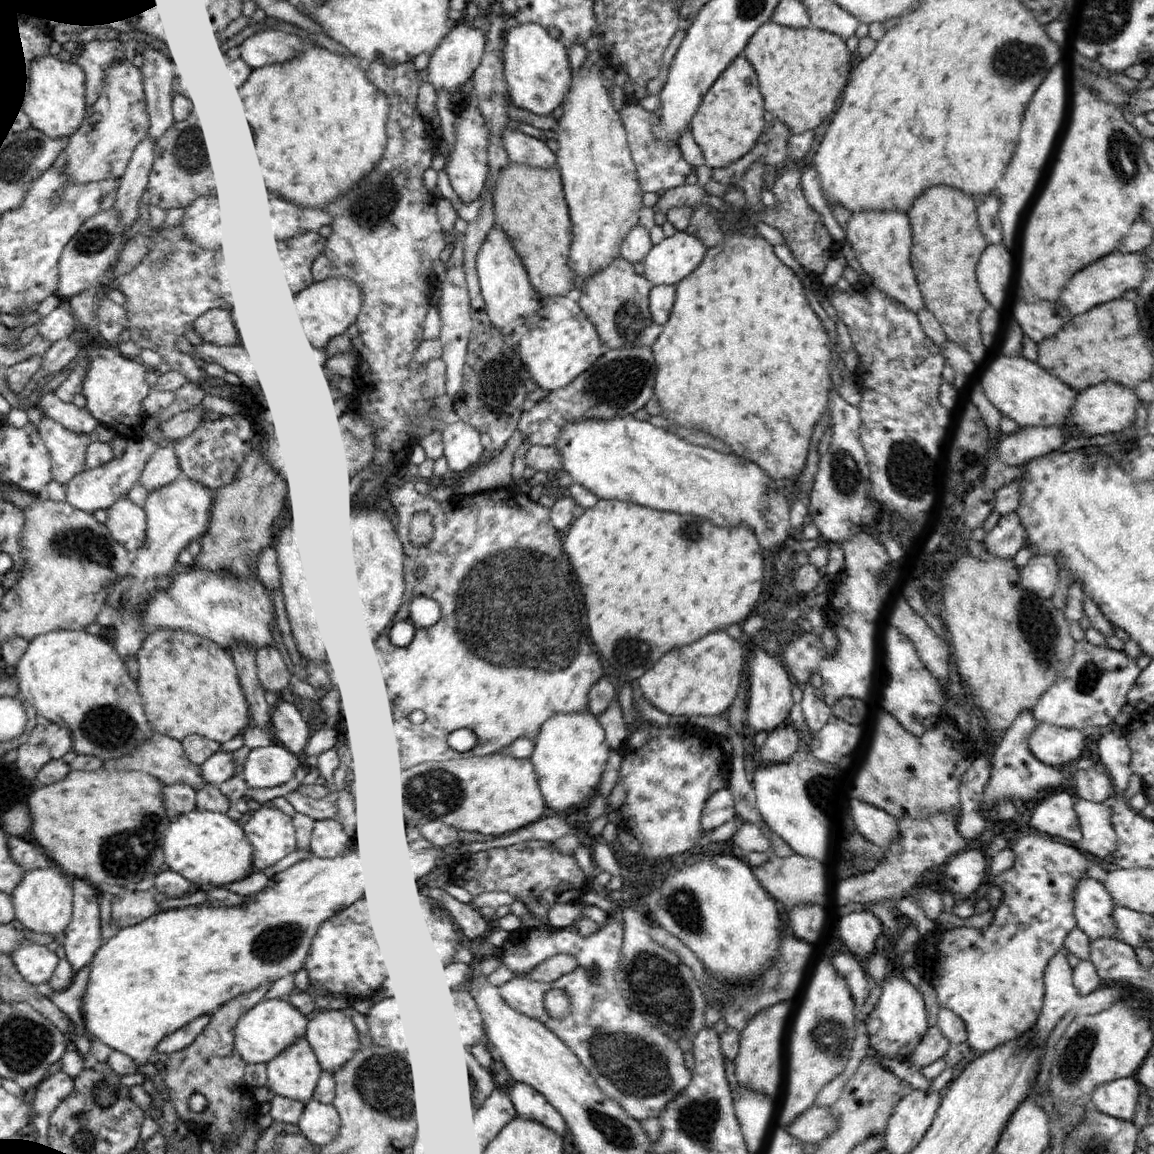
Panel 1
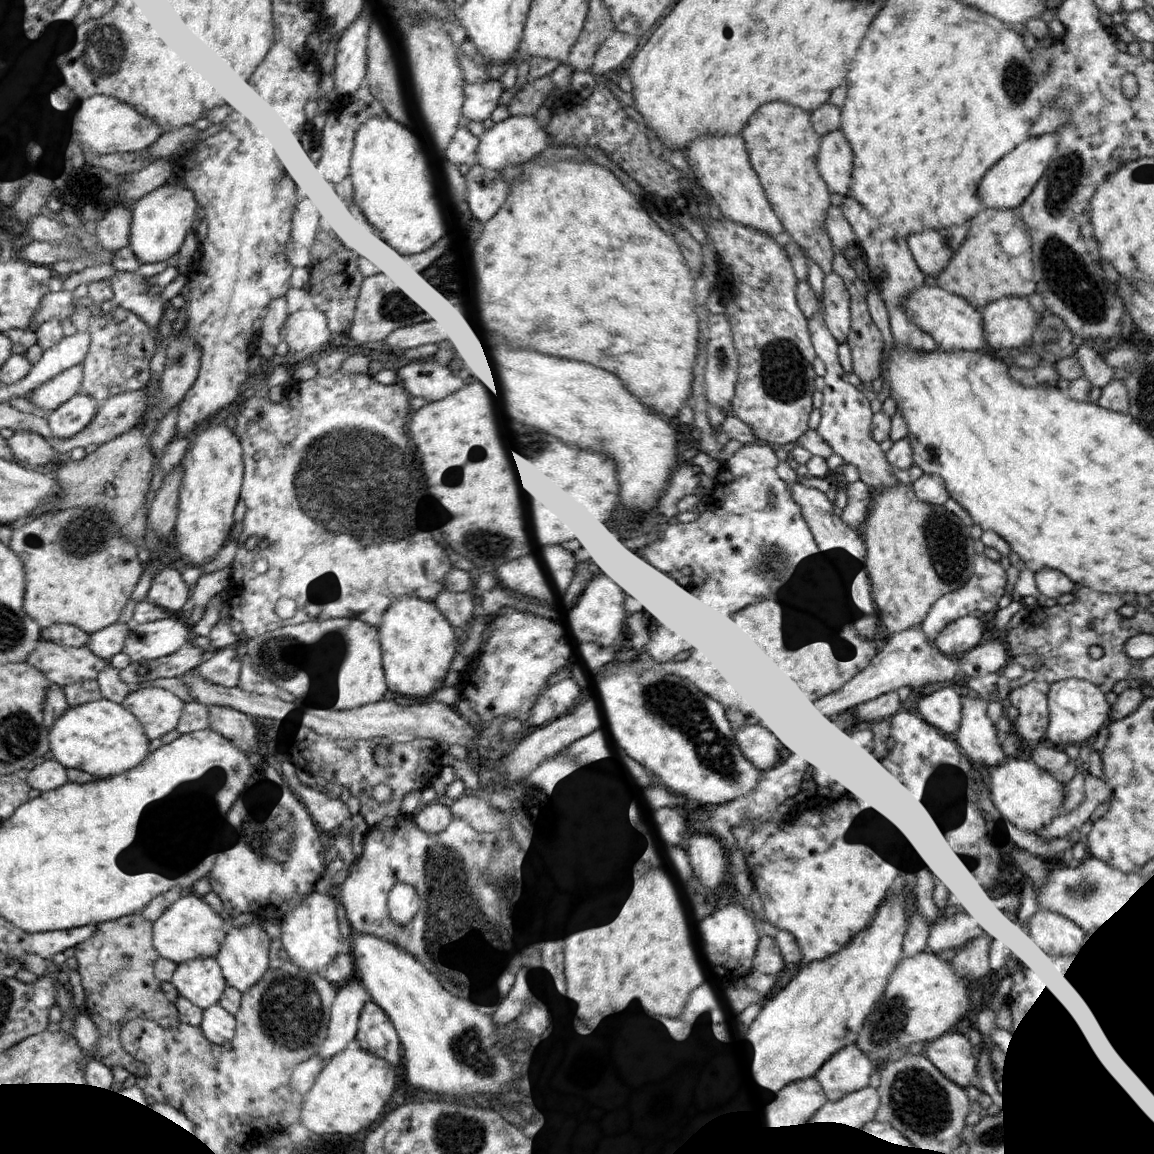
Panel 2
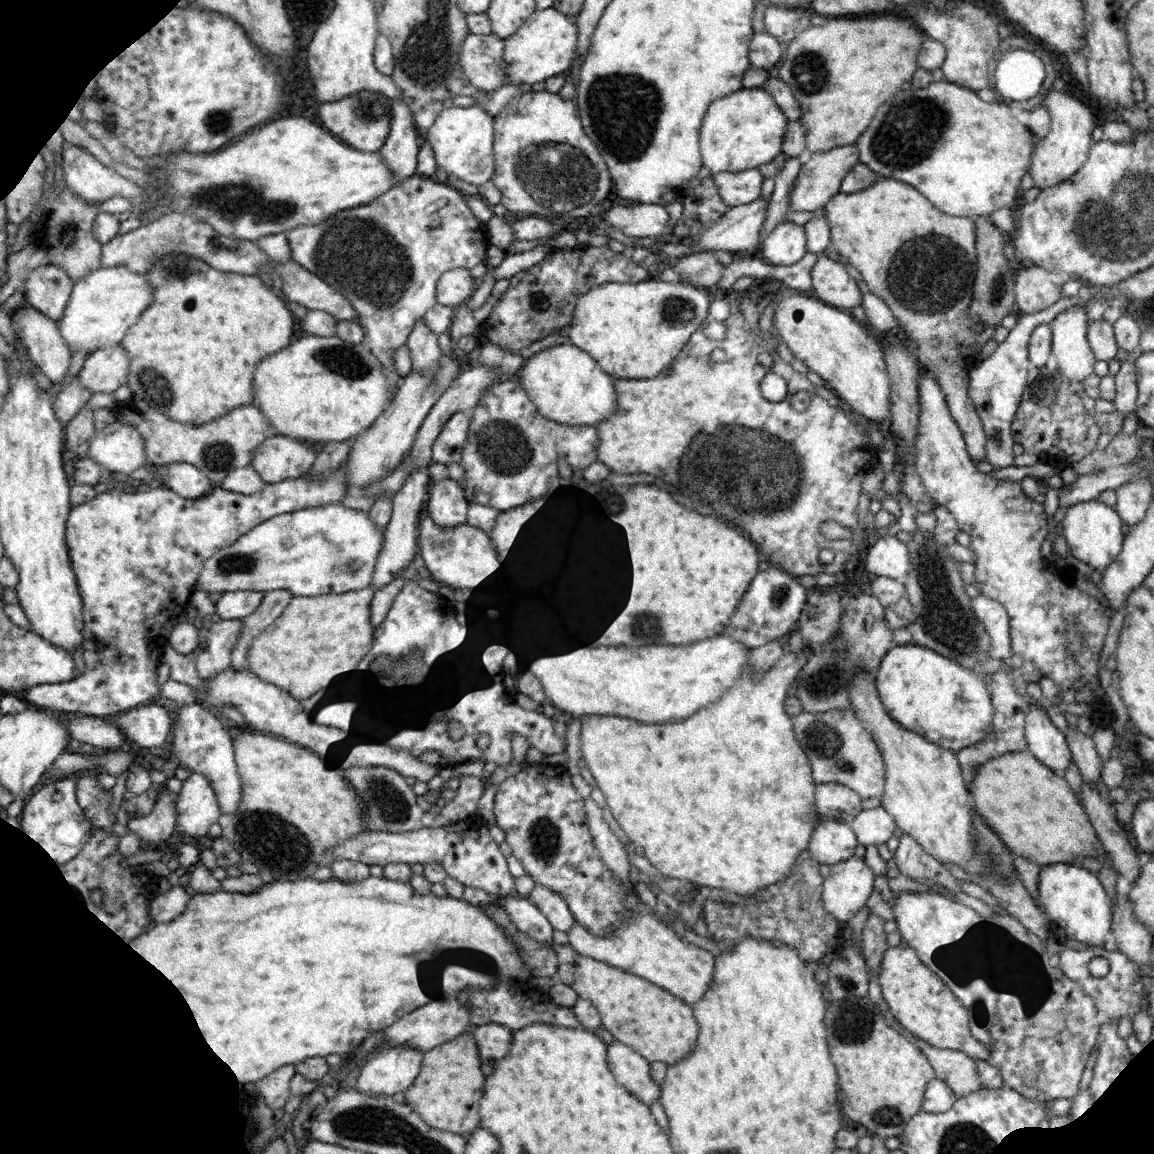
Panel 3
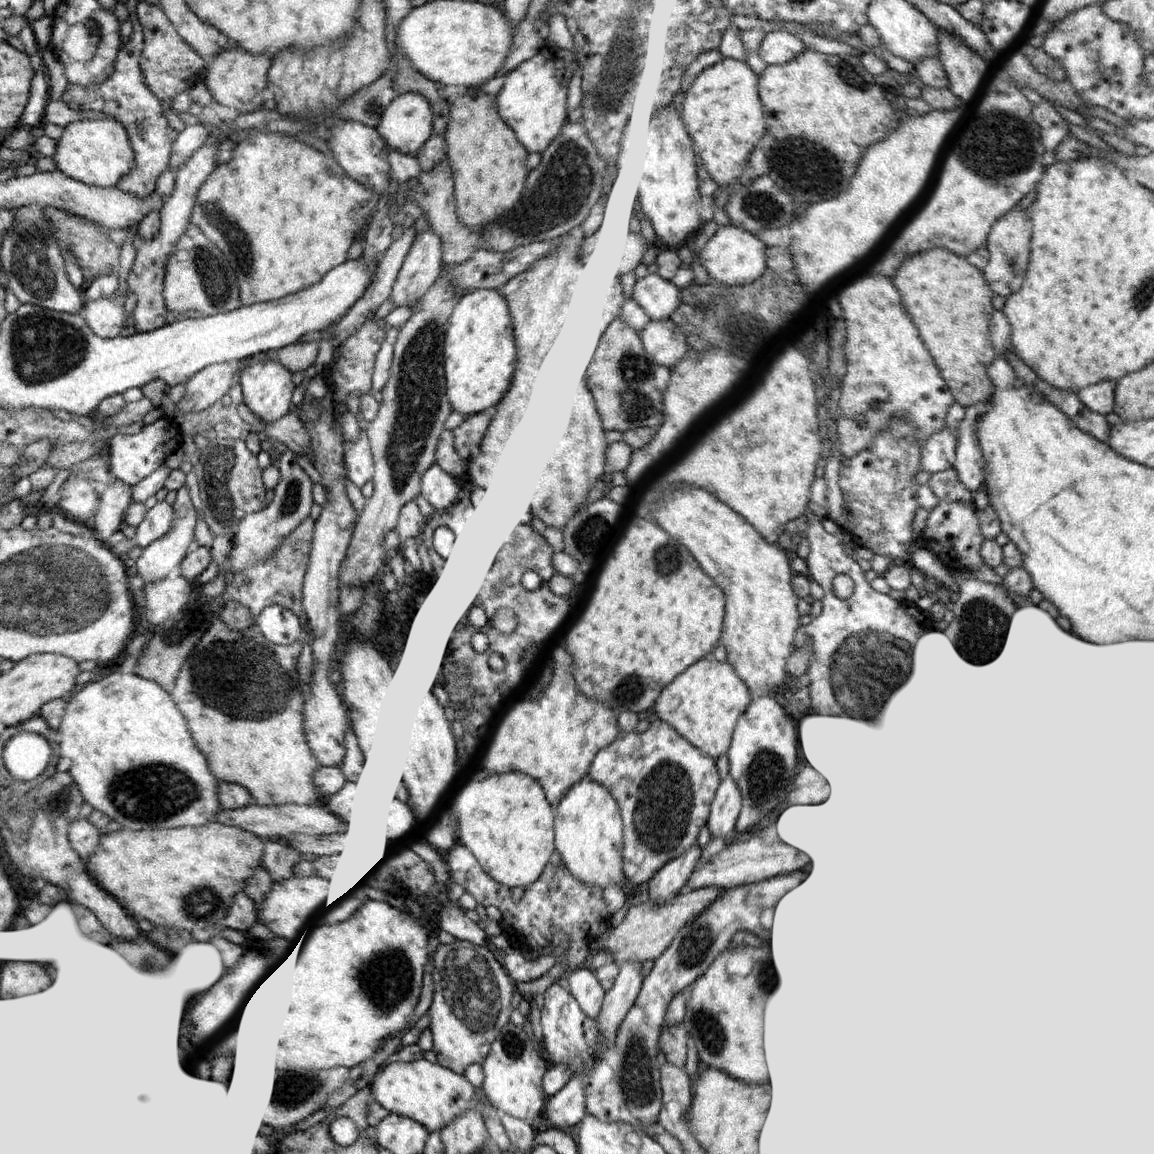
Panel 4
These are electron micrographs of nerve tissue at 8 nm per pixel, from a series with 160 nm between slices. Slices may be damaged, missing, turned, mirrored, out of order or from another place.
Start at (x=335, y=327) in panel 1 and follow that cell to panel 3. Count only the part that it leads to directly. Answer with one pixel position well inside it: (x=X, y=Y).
(x=1092, y=531)

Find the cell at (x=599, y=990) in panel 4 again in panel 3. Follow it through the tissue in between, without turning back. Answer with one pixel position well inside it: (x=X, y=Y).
(x=454, y=287)

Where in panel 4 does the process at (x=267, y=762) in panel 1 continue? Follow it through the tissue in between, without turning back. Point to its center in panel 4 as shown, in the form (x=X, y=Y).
(x=394, y=819)

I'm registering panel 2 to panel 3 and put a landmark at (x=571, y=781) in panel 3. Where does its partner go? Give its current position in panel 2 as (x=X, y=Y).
(x=728, y=398)

